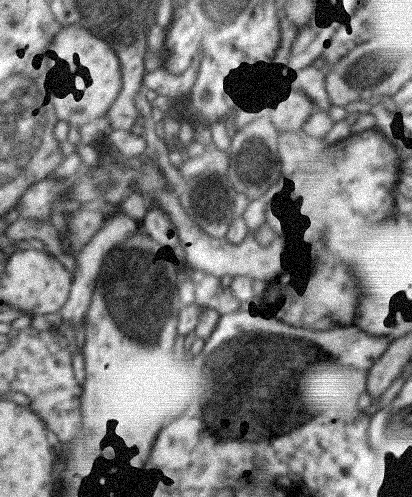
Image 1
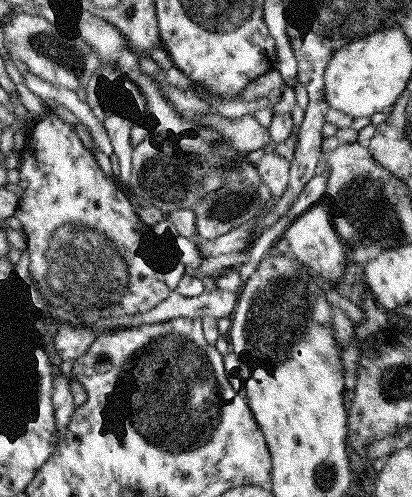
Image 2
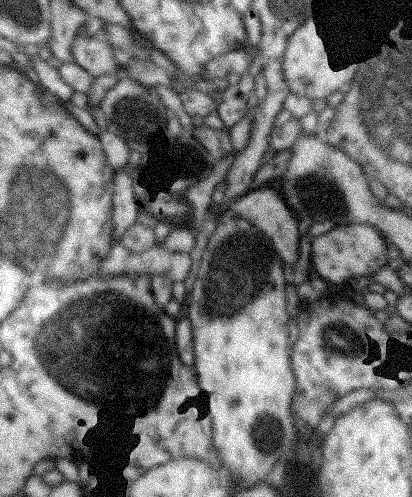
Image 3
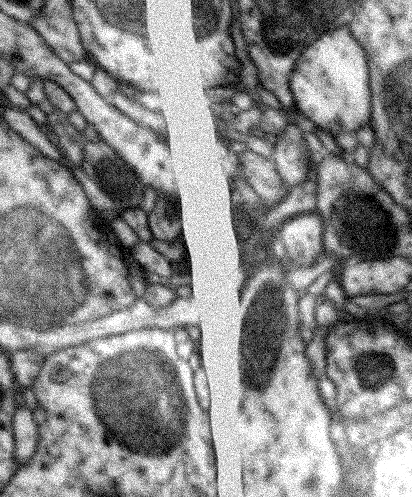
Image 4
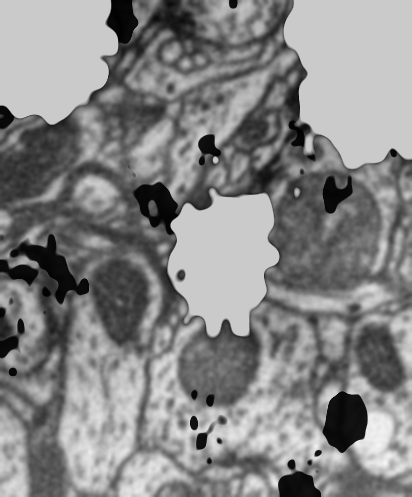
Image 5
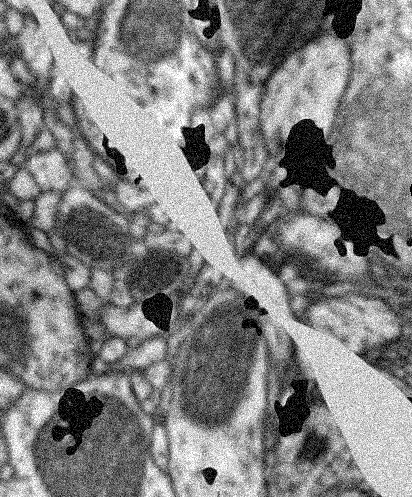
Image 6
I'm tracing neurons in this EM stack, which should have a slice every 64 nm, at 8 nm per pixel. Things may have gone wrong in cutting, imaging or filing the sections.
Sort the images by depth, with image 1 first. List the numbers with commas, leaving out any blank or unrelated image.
1, 6, 3, 2, 4, 5

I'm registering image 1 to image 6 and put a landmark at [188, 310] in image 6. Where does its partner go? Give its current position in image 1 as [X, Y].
[181, 252]

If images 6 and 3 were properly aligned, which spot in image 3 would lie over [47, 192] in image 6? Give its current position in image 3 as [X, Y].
[101, 82]

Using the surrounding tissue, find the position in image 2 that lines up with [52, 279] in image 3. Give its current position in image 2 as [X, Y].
[127, 317]

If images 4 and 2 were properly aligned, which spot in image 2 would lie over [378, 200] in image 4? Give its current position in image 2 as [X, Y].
[371, 171]

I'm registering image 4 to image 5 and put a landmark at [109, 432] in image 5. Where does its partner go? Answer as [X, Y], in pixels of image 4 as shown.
[265, 485]

